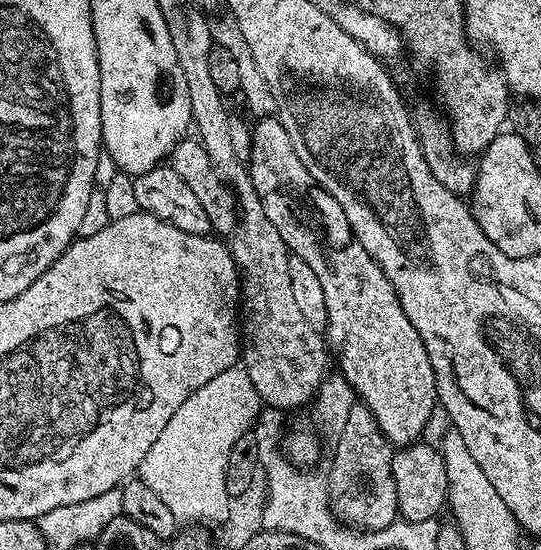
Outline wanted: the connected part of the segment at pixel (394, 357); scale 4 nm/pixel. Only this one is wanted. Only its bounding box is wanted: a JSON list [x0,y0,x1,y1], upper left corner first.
[249,116,437,447]

